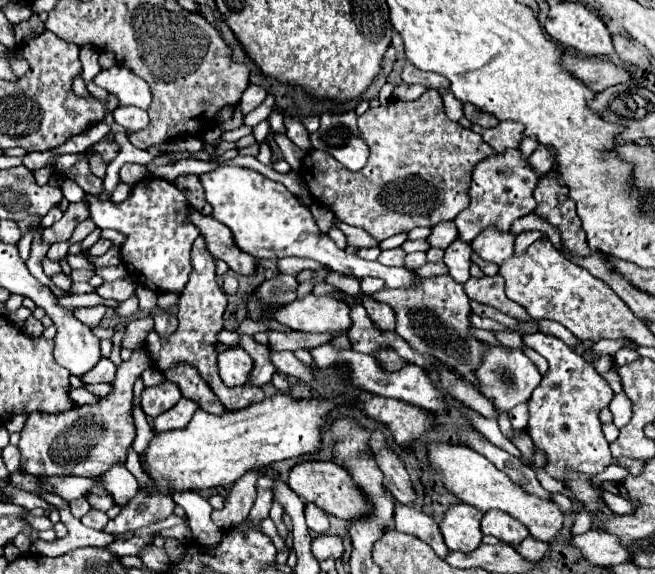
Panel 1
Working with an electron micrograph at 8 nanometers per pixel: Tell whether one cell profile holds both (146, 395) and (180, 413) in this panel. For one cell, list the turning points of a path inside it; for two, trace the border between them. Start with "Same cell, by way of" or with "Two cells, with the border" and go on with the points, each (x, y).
Two cells, with the border (154, 419), (157, 416), (160, 416), (163, 412), (166, 412), (167, 410), (173, 408), (173, 406), (175, 406), (175, 404), (178, 404), (184, 397)

